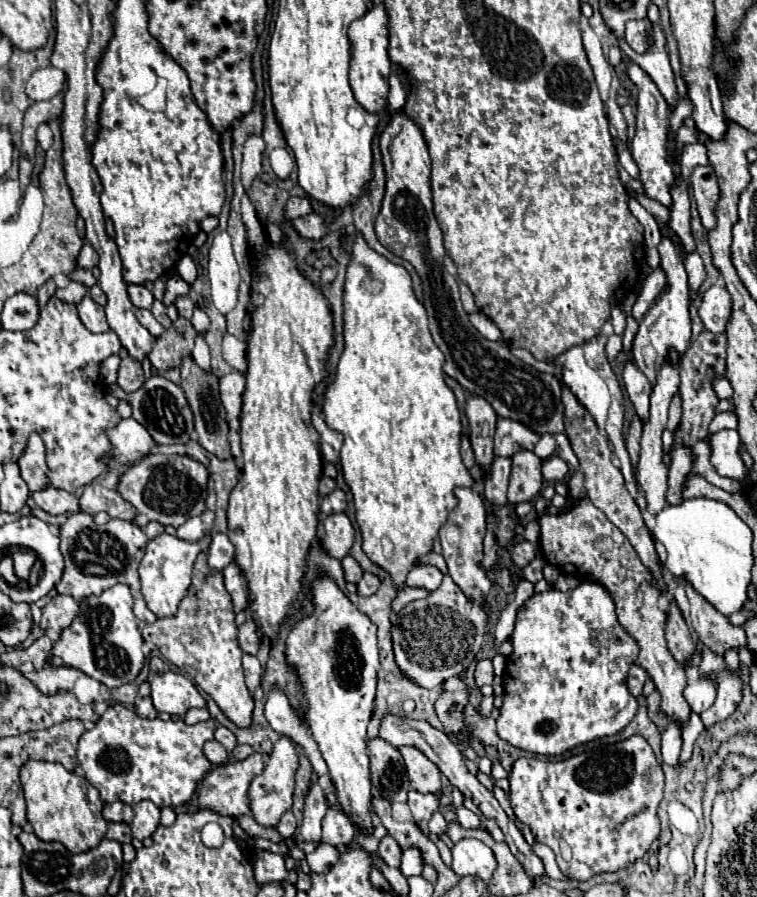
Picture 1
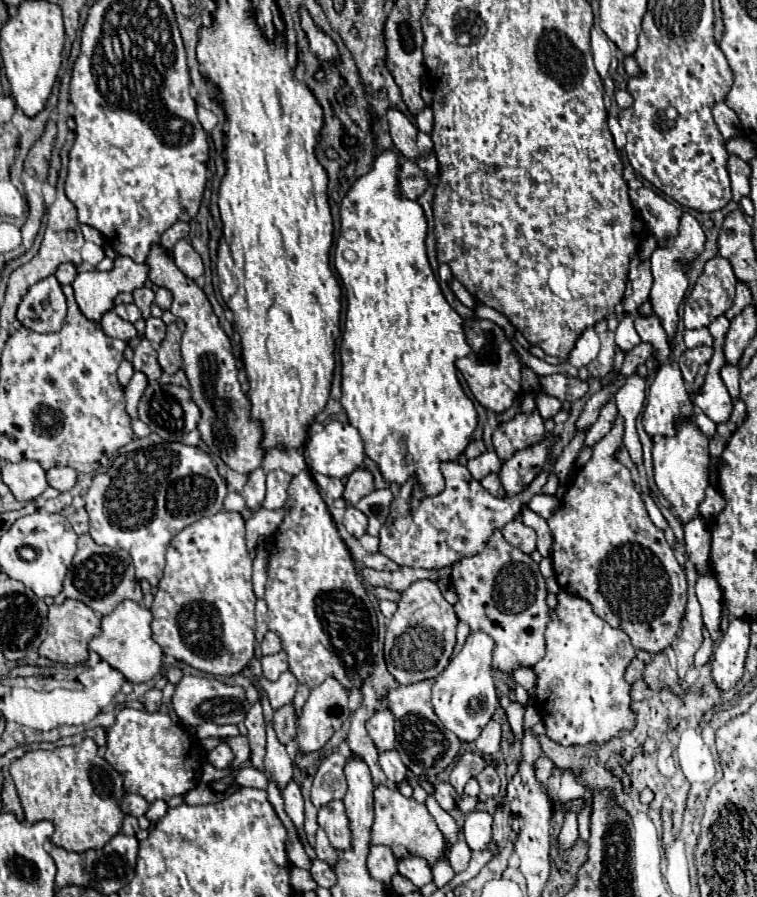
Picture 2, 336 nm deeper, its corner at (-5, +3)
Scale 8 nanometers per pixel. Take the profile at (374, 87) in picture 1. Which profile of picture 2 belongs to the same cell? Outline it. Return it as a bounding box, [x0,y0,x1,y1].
[388,107,418,159]

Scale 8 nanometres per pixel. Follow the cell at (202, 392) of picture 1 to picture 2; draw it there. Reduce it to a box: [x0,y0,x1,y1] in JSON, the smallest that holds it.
[146,247,264,475]

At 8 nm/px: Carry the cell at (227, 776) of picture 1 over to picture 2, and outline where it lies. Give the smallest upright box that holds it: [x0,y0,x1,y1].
[274,703,296,745]

